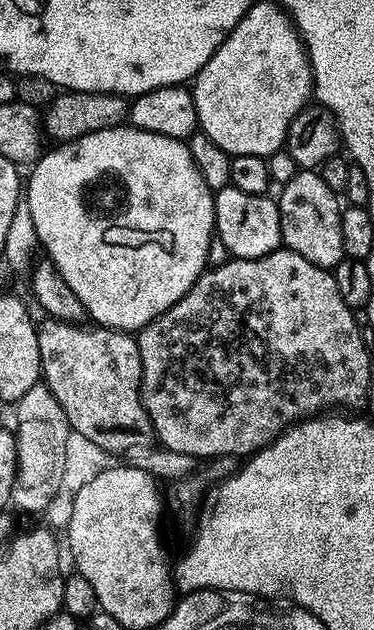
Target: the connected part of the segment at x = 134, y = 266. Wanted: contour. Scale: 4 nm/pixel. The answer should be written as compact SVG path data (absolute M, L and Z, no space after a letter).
M120 126L109 130L97 130L93 134L85 134L76 140L60 143L57 148L44 151L43 157L36 160L30 169L31 177L25 180L25 199L36 227L37 238L55 268L69 282L69 290L81 298L81 306L85 306L88 317L96 325L114 328L121 332L138 333L140 328L149 322L159 319L190 290L208 267L207 255L209 242L216 235L215 230L215 197L213 189L207 185L205 178L197 170L191 157L191 149L182 140L165 138L165 134L153 134L140 128Z

